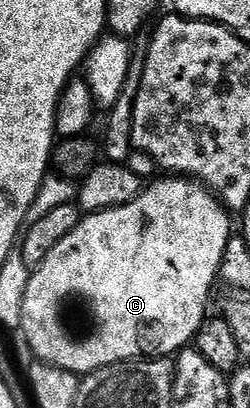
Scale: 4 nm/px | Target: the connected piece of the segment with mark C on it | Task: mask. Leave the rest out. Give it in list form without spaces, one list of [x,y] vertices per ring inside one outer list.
[[[167,174],[162,178],[164,180],[152,179],[140,192],[139,197],[125,206],[104,208],[101,212],[84,215],[78,226],[69,234],[65,234],[65,238],[61,238],[61,242],[57,242],[57,246],[53,246],[53,250],[49,250],[49,254],[42,260],[39,267],[32,271],[31,281],[25,290],[21,333],[23,332],[28,346],[39,355],[36,357],[42,363],[65,368],[76,374],[86,374],[96,372],[98,368],[104,368],[122,360],[133,360],[148,356],[170,357],[194,341],[201,322],[208,315],[207,299],[211,296],[211,287],[217,284],[225,246],[233,235],[232,217],[227,209],[219,203],[218,198],[207,191],[198,179],[184,178],[174,174]]]

